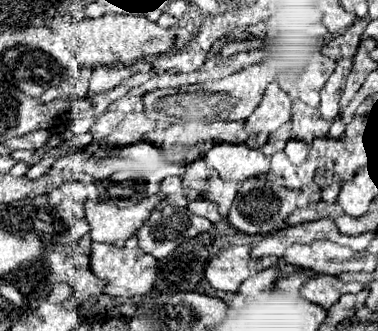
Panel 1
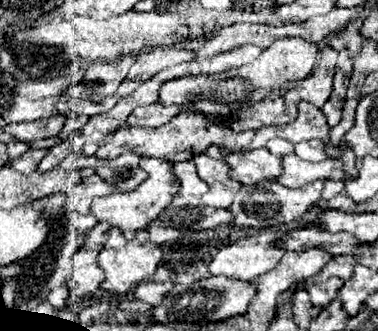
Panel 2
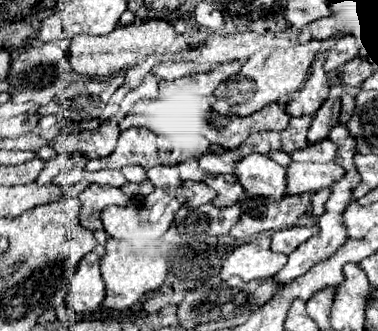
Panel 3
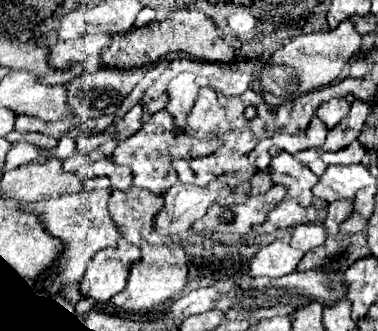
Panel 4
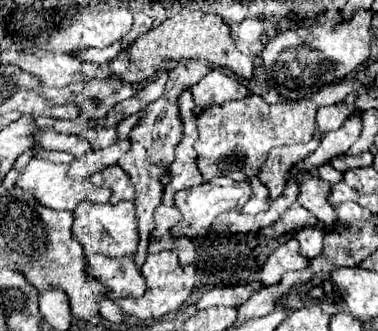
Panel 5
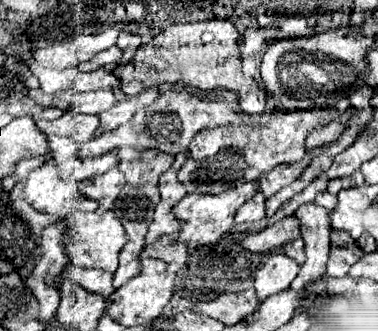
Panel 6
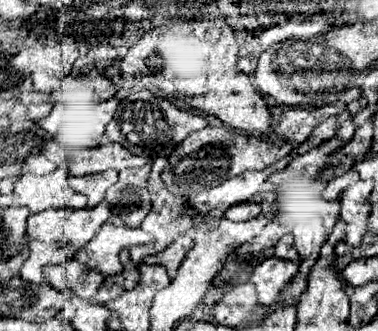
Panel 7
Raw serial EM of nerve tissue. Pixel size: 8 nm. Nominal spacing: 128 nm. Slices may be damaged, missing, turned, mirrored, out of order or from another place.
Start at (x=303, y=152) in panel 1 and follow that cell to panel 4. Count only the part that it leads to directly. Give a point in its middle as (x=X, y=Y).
(x=354, y=154)

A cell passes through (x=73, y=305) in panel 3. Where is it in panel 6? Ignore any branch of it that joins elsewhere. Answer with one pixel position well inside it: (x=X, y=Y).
(x=97, y=281)

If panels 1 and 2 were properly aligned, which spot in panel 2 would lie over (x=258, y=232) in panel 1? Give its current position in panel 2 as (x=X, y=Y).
(x=261, y=222)

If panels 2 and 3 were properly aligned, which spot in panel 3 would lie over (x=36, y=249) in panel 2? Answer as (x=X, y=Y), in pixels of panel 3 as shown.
(x=34, y=264)

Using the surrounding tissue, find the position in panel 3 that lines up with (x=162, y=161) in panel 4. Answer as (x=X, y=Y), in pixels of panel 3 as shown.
(x=142, y=168)

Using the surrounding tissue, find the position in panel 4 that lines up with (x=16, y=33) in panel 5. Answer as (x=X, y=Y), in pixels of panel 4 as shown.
(x=17, y=28)

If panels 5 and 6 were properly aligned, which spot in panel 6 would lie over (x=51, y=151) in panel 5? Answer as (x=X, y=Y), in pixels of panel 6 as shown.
(x=38, y=154)

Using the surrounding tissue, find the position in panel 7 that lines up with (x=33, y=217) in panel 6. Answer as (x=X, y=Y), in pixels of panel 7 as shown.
(x=21, y=216)

